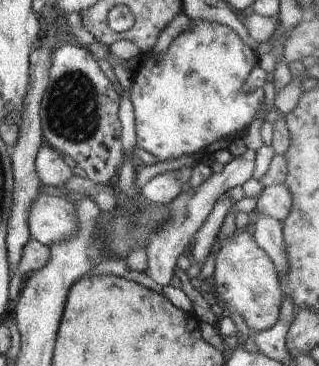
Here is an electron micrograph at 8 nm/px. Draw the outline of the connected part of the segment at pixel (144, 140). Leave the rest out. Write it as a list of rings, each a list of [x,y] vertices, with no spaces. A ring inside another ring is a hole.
[[[193,20],[191,28],[175,37],[158,60],[149,56],[150,53],[141,55],[138,67],[133,71],[134,84],[129,97],[134,107],[136,147],[151,153],[159,161],[177,159],[185,154],[195,155],[243,127],[247,127],[247,131],[257,112],[265,119],[263,88],[250,92],[243,90],[249,73],[258,65],[259,56],[234,29],[220,23]]]

